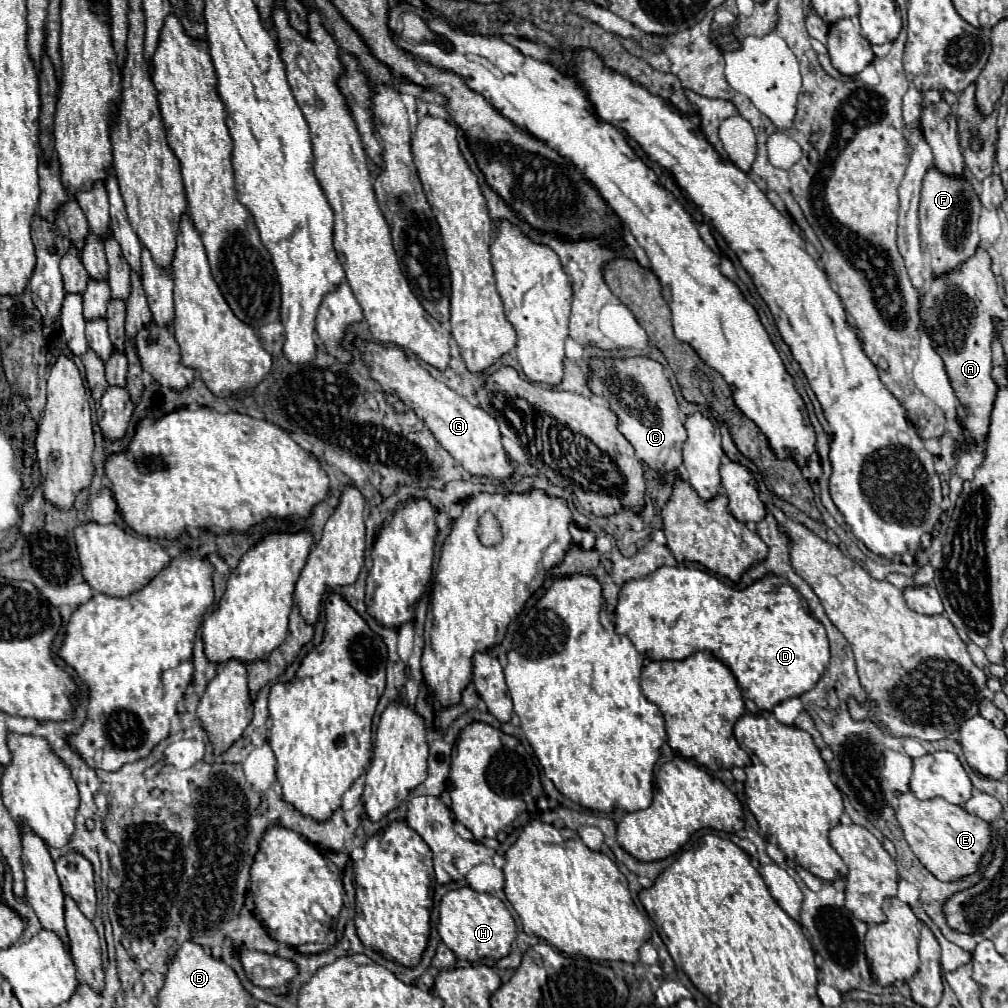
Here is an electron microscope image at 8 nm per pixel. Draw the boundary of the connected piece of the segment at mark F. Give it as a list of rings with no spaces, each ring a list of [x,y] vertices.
[[[928,167],[922,181],[920,197],[920,239],[928,245],[932,257],[932,277],[954,271],[960,263],[974,255],[980,235],[978,235],[978,215],[982,203],[974,191],[970,177],[948,177],[936,167]]]

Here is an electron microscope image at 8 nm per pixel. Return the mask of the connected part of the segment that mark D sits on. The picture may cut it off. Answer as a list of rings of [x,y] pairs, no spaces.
[[[660,567],[656,569],[656,573],[650,573],[648,577],[644,579],[636,579],[636,581],[628,581],[624,585],[624,589],[620,589],[620,597],[618,597],[618,605],[616,605],[616,611],[614,611],[614,617],[616,617],[616,631],[620,635],[626,635],[634,647],[638,649],[640,655],[652,659],[652,661],[682,661],[686,657],[690,657],[692,653],[698,653],[698,651],[708,651],[712,653],[718,661],[722,661],[730,671],[732,675],[736,677],[738,681],[738,687],[742,691],[742,697],[750,699],[756,703],[756,707],[760,711],[772,711],[774,705],[778,705],[780,701],[784,699],[792,699],[792,697],[798,697],[806,691],[810,691],[816,681],[822,677],[828,661],[830,661],[830,651],[828,651],[828,637],[826,637],[826,631],[822,627],[822,623],[818,619],[814,619],[806,609],[804,609],[804,603],[802,603],[802,597],[796,593],[796,589],[792,585],[780,585],[776,587],[772,593],[760,593],[760,595],[754,595],[752,589],[746,589],[746,591],[736,591],[732,587],[728,587],[726,583],[722,583],[718,577],[706,573],[706,571],[700,571],[696,567]]]

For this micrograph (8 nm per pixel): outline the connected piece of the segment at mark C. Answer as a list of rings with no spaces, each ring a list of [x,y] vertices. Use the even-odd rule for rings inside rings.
[[[632,357],[624,361],[598,361],[590,371],[590,389],[602,397],[620,419],[620,433],[636,449],[636,457],[650,469],[658,471],[660,481],[664,475],[676,471],[682,463],[682,445],[686,429],[672,391],[660,363],[646,357]]]

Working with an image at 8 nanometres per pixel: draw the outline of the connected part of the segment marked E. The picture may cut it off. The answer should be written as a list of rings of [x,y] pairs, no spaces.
[[[900,793],[896,819],[910,849],[934,877],[940,877],[940,881],[956,881],[974,873],[990,845],[990,825],[986,821],[940,797],[922,801],[912,793]]]

